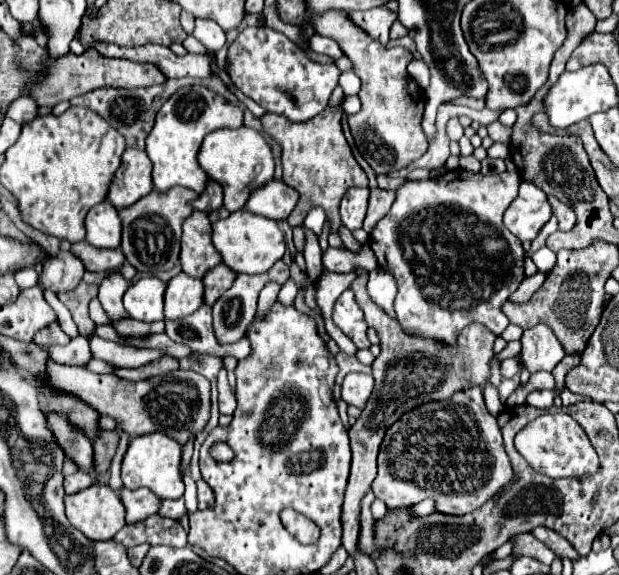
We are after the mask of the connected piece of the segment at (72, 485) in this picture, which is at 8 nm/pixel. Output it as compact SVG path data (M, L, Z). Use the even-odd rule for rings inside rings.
M78 471L78 473L74 473L74 475L64 479L64 489L66 489L68 495L70 493L78 493L78 491L90 487L90 485L92 485L92 475L90 473L86 475L84 471Z

